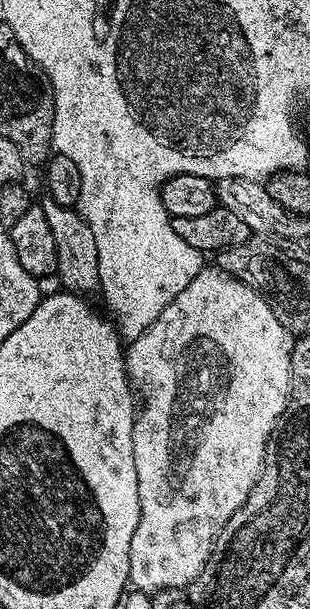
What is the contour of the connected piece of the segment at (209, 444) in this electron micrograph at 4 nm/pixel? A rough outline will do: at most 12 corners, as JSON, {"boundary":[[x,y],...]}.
{"boundary":[[206,266],[128,344],[129,583],[186,587],[289,403],[294,336]]}

